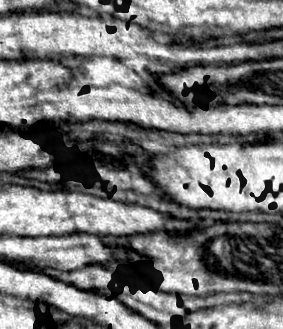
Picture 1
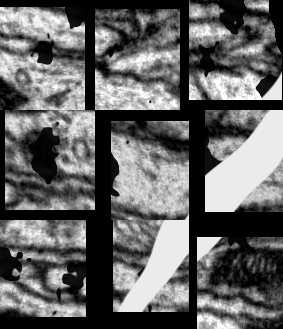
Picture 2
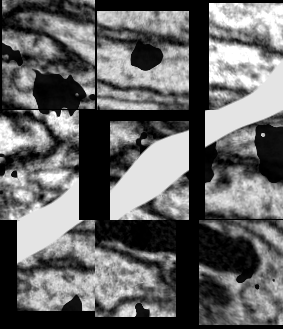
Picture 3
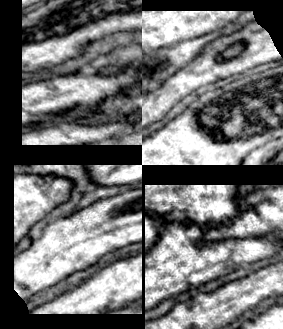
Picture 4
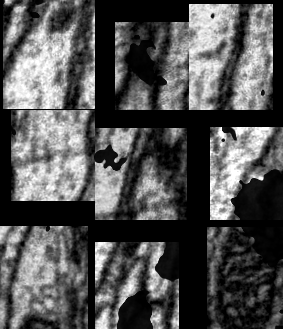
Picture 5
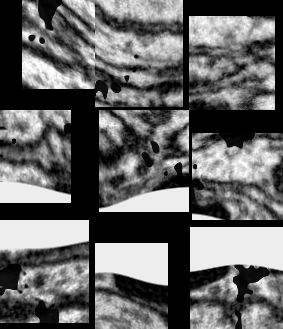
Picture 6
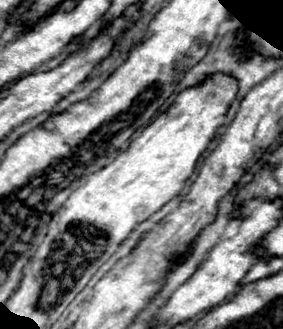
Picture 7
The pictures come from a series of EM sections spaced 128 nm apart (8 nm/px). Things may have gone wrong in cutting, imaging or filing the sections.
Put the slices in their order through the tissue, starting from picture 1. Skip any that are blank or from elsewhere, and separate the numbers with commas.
1, 5, 2, 7, 4, 6, 3

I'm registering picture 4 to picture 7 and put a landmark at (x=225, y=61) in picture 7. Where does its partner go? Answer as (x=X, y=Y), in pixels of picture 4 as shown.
(x=37, y=205)

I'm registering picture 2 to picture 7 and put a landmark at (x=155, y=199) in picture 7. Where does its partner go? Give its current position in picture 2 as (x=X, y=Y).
(x=126, y=203)

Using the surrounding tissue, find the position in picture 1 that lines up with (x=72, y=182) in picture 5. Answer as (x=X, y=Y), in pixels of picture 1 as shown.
(x=56, y=63)

